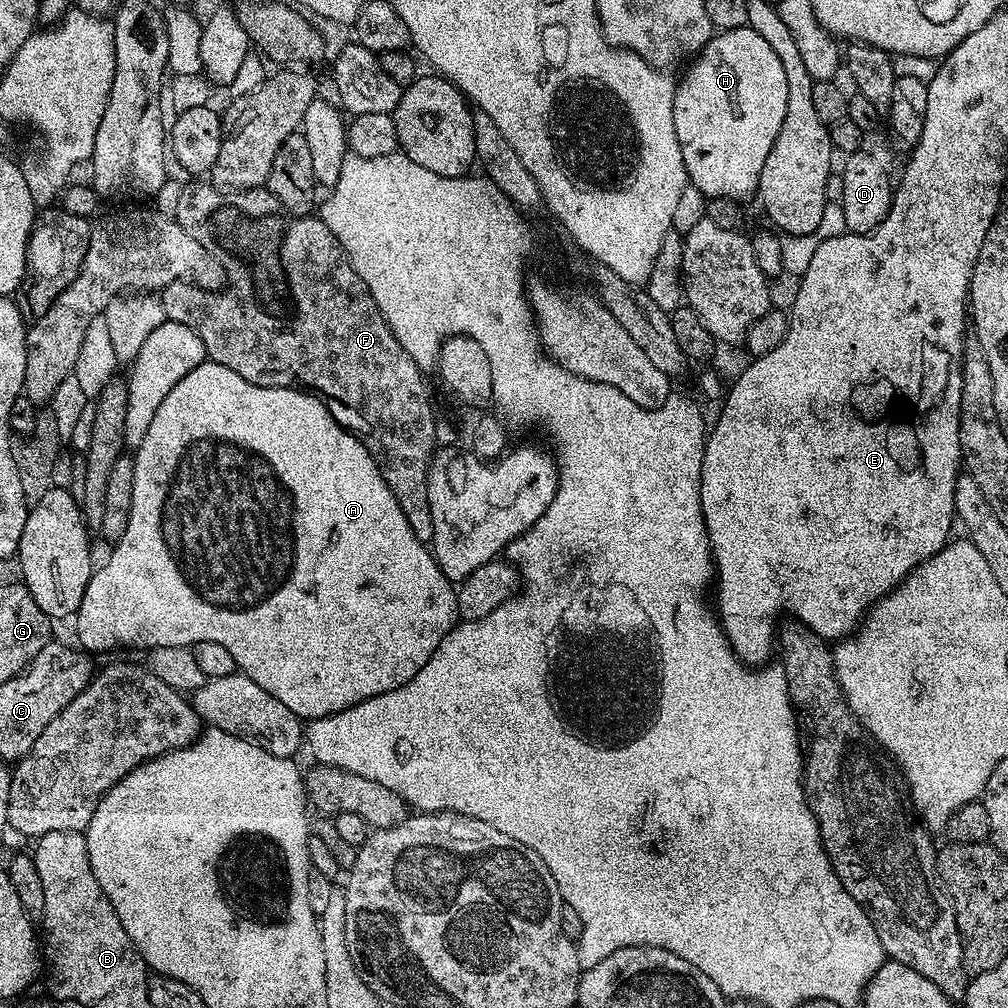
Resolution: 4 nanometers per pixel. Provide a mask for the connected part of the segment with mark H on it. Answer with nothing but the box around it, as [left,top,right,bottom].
[674,28,786,202]

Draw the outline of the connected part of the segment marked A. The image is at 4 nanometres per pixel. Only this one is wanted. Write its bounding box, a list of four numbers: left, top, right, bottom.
[74,359,458,722]

